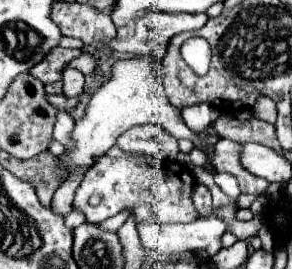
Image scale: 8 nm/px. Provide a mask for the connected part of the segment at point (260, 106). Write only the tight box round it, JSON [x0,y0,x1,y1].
[250,97,276,123]

